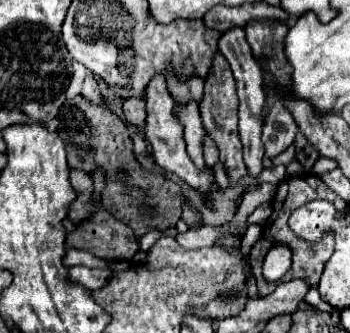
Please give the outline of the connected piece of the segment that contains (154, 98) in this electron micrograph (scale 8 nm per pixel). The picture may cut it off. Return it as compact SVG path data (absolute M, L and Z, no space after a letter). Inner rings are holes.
M164 73L152 77L152 81L150 81L148 87L146 87L144 99L146 99L146 125L144 125L144 133L146 133L148 143L152 145L154 161L156 161L162 169L176 173L182 181L186 181L188 185L192 185L192 187L200 189L202 193L206 193L206 191L210 189L212 181L214 181L214 175L212 175L210 169L208 169L206 173L200 173L200 171L194 167L194 163L192 163L192 159L188 157L188 153L186 153L186 145L184 145L184 139L182 139L182 127L180 127L180 123L176 123L176 117L172 115L174 103L172 103L172 95L170 95L170 91L168 91L168 87L166 87L166 77L164 77Z

